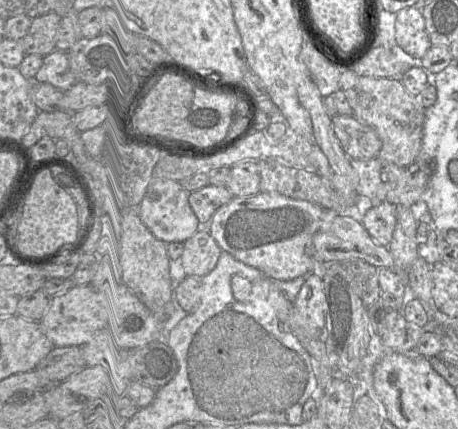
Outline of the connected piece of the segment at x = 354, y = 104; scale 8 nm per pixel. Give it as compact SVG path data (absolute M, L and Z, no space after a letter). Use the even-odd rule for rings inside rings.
M414 66L413 68L409 69L401 76L401 80L400 78L375 78L375 77L362 76L355 73L352 70L346 70L341 73L339 80L339 89L344 92L352 108L353 116L357 118L359 121L373 127L381 139L382 147L377 158L385 159L401 167L416 166L419 163L419 152L422 145L423 124L425 121L426 109L430 108L436 102L437 99L436 89L432 85L433 75L436 74L429 74L421 66Z

